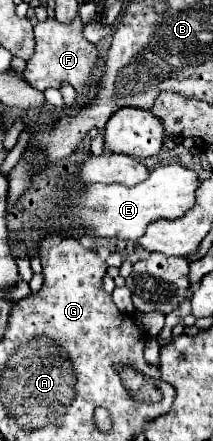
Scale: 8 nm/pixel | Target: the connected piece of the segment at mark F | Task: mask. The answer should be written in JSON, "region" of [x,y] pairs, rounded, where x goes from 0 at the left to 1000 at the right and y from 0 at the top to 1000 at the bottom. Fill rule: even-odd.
{"region":[[[357,36],[329,54],[282,54],[254,41],[216,41],[207,50],[178,50],[160,59],[169,82],[169,118],[122,145],[113,177],[160,195],[169,204],[225,204],[225,200],[282,200],[291,190],[329,190],[357,200],[357,209],[404,209],[413,181],[432,172],[432,159],[460,145],[460,109],[423,100],[394,86],[394,50],[376,36]]]}

